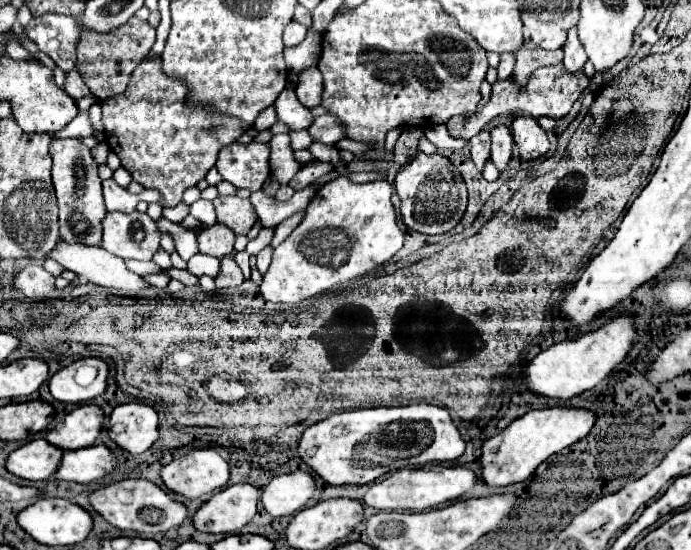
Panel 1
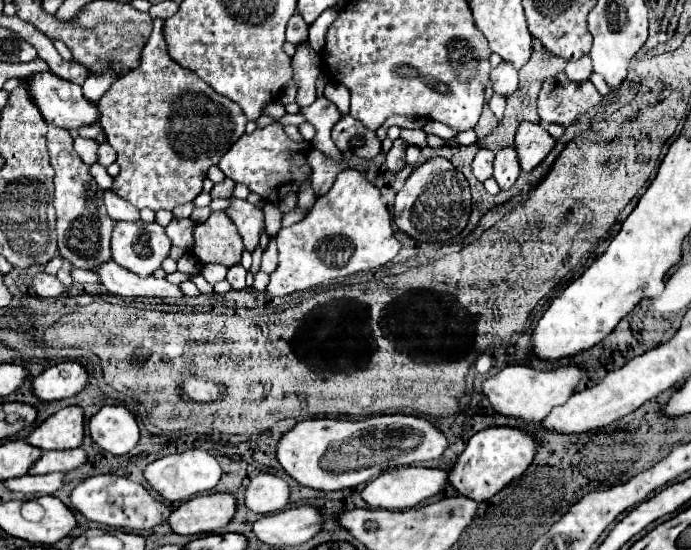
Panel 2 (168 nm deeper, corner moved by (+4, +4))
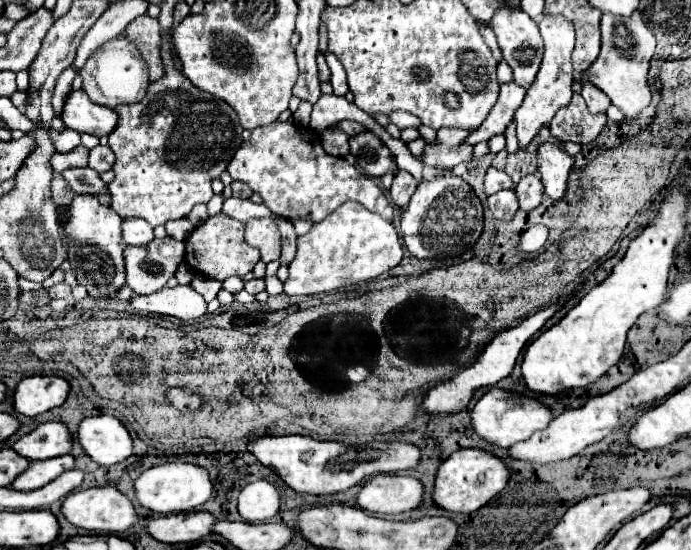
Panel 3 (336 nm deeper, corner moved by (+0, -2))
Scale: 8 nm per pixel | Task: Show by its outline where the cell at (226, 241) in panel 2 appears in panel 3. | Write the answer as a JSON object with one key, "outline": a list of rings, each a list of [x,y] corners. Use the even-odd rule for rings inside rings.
{"outline":[[[217,213],[195,227],[195,231],[185,239],[185,263],[195,269],[199,275],[213,277],[217,281],[225,281],[227,277],[245,277],[253,271],[253,267],[259,261],[259,251],[255,247],[249,247],[243,239],[245,223],[231,219],[225,213]]]}

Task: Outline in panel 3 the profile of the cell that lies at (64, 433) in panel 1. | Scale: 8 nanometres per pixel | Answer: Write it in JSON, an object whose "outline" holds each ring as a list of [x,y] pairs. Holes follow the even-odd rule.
{"outline":[[[61,421],[41,423],[35,431],[13,443],[13,451],[29,461],[59,457],[71,451],[73,439]]]}

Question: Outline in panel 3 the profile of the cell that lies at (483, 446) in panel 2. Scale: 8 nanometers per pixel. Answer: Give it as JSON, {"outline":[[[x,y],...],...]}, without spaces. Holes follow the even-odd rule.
{"outline":[[[459,449],[451,453],[437,469],[435,487],[433,487],[433,503],[445,511],[453,513],[473,513],[487,505],[509,479],[509,467],[503,459],[485,453],[481,449]]]}

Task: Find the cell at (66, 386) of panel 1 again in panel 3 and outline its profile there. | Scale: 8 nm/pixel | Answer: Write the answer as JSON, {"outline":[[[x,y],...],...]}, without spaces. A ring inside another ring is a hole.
{"outline":[[[55,375],[25,377],[13,391],[13,407],[25,417],[37,417],[65,403],[69,383]]]}

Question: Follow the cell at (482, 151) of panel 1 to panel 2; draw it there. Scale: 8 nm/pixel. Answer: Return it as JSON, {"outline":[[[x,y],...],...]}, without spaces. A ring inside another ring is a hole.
{"outline":[[[479,149],[475,159],[473,159],[473,175],[479,179],[479,181],[485,181],[493,175],[493,157],[495,153],[491,149]]]}

